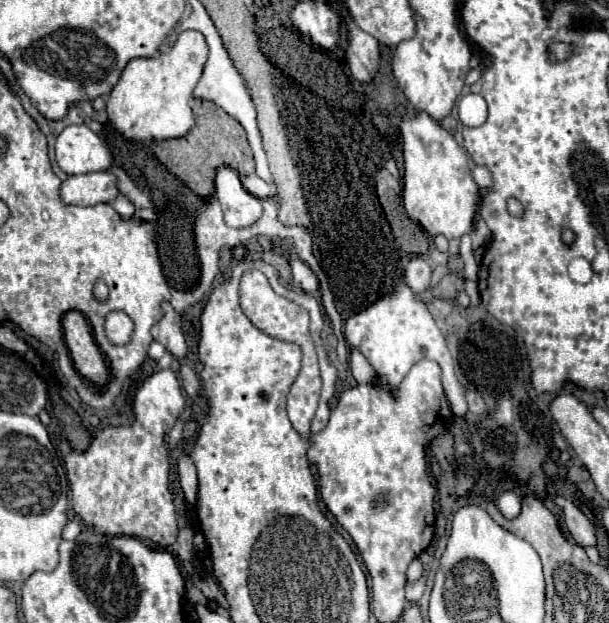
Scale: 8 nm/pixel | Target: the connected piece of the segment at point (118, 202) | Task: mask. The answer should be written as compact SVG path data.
M119 194L115 200L111 200L111 202L107 202L115 212L119 212L121 216L125 216L125 218L129 218L129 216L133 216L133 212L135 212L135 206L133 206L133 202L127 198L127 196L123 196L123 194Z

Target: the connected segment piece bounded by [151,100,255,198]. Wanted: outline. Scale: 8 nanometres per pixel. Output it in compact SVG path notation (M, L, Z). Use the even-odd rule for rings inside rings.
M199 100L199 122L187 136L179 140L153 142L151 150L159 158L159 162L167 166L171 174L175 174L183 184L187 184L201 198L213 196L213 180L215 180L217 166L229 166L237 170L239 176L249 176L255 172L253 154L241 124L233 120L229 114L225 114L221 108L217 108L217 104L207 100Z

